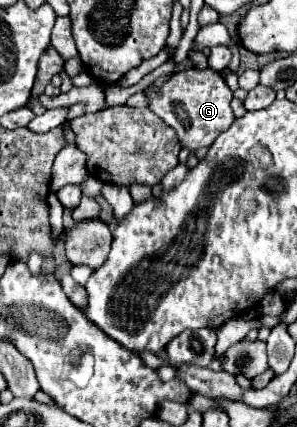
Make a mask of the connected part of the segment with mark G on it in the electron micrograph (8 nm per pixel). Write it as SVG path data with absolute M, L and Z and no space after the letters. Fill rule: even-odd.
M191 67L185 71L177 71L161 87L147 87L145 97L149 101L149 109L175 129L179 143L189 151L211 147L213 141L235 121L229 105L233 99L233 91L227 87L221 73L213 71L211 67Z

